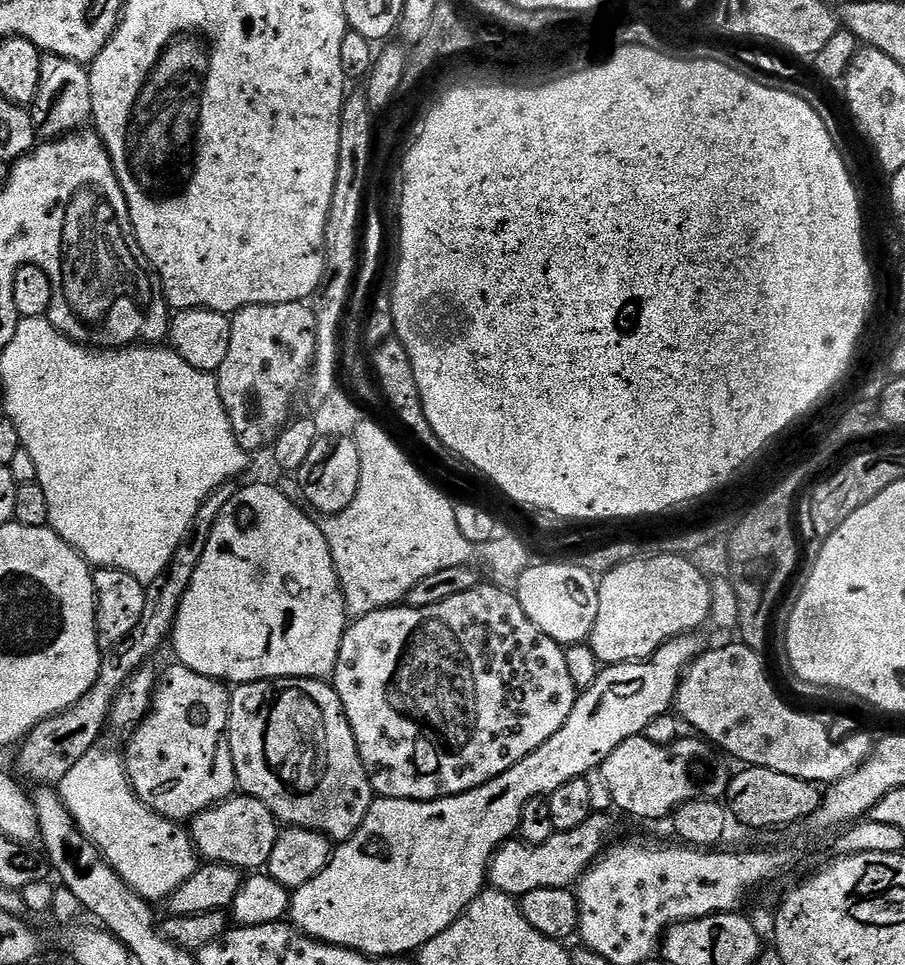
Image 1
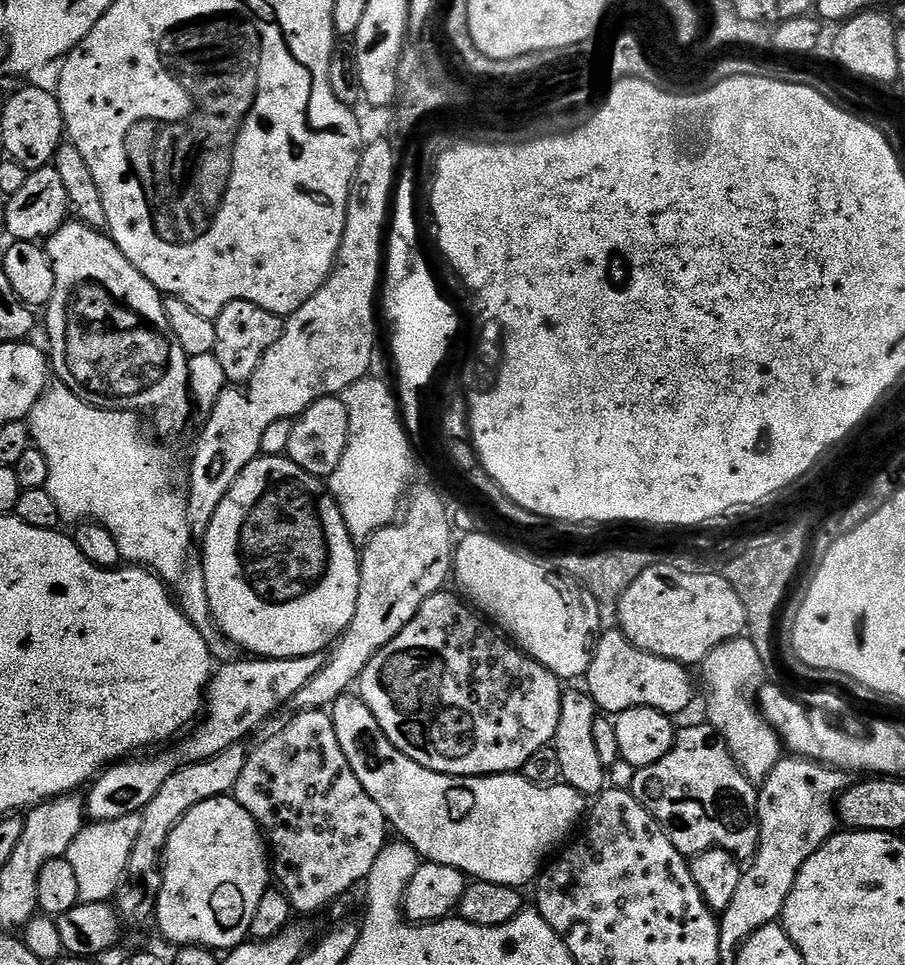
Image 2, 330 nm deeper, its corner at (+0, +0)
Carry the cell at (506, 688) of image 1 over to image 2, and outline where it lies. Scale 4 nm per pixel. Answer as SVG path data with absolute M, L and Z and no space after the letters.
M441 590L426 598L426 602L422 602L418 614L383 650L377 652L376 657L366 666L358 681L358 695L366 702L366 706L370 706L374 718L378 718L378 726L382 726L386 738L390 738L390 742L394 742L394 746L398 746L402 754L414 758L414 762L430 770L451 776L498 776L519 773L525 762L529 760L530 754L549 747L555 741L564 693L562 681L559 676L546 670L538 661L520 651L515 643L505 639L487 619L481 618L459 595L456 596L451 596L448 590Z

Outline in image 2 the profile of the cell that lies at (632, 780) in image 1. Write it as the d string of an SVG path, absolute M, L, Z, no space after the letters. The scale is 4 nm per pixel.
M701 722L692 724L689 728L681 727L676 733L676 745L670 750L670 754L666 754L666 758L658 758L654 766L635 769L631 775L632 797L661 824L672 845L684 857L691 858L711 848L725 848L727 852L735 852L744 862L751 861L756 855L760 837L760 819L756 809L757 785L737 766L726 742L711 724Z

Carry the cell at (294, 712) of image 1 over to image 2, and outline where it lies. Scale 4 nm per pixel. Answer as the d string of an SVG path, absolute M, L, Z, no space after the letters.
M321 710L297 712L291 718L285 728L278 729L249 751L246 766L242 766L242 774L238 774L234 799L256 819L256 825L270 845L275 883L276 880L280 883L277 884L279 891L292 903L293 913L300 914L320 912L339 896L346 895L355 884L363 885L370 866L374 866L389 839L390 825L382 810L378 810L378 802L374 802L374 798L362 790L362 782L354 778L350 762L346 762L346 754L342 754L342 746L338 746L331 715Z

